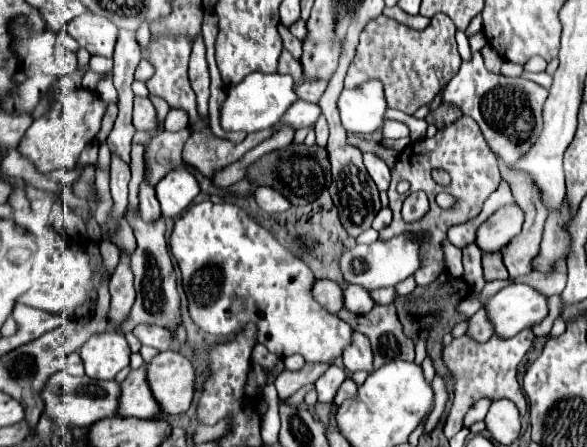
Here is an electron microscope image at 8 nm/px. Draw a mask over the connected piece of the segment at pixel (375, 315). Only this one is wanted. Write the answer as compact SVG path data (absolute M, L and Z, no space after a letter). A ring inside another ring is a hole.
M392 303L376 305L372 311L362 315L346 309L342 309L338 315L354 331L360 331L370 339L374 351L374 369L380 369L394 359L414 361L414 341L404 335L396 307Z

